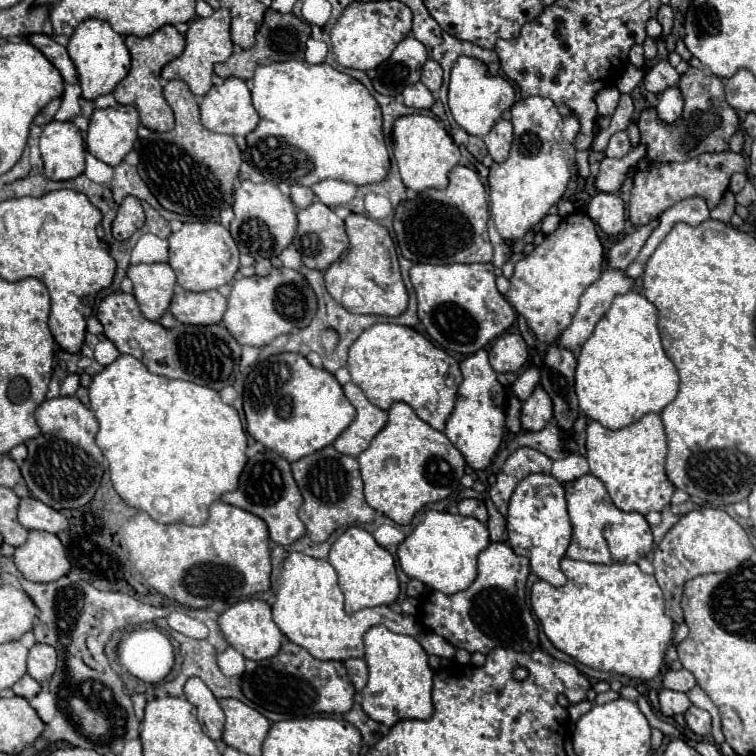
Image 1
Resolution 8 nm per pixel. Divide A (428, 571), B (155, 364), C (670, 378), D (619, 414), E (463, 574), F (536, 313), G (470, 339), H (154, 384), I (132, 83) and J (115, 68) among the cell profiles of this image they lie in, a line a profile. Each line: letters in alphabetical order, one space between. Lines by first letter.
A E
B
C D
F
G
H
I
J

